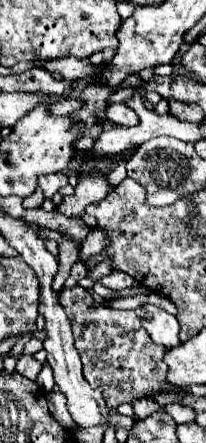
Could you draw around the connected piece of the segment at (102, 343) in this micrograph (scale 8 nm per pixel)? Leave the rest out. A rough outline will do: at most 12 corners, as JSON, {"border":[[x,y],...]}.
{"border":[[64,288],[74,348],[108,408],[160,392],[166,348],[134,310]]}

